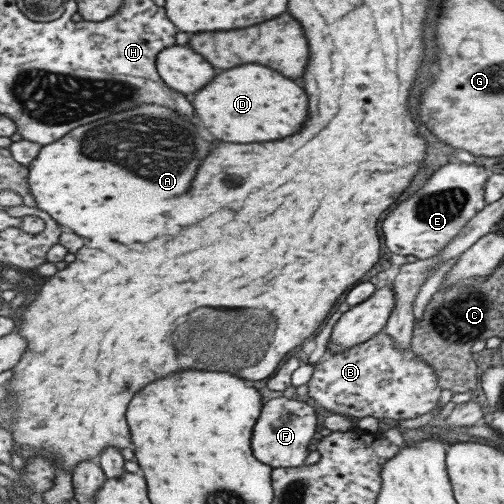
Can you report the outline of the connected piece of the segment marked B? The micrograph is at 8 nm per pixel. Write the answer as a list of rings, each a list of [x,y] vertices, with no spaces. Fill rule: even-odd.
[[[382,330],[365,343],[355,344],[354,347],[347,348],[346,351],[339,354],[331,354],[326,352],[323,358],[313,364],[311,381],[309,384],[309,396],[315,404],[327,410],[327,412],[335,414],[347,414],[349,417],[361,418],[363,416],[373,416],[378,420],[382,418],[390,418],[391,420],[413,419],[417,415],[423,415],[429,411],[434,414],[431,418],[435,418],[441,414],[441,406],[439,405],[440,388],[436,384],[435,370],[431,366],[427,366],[423,360],[419,360],[411,348],[407,350],[399,350],[393,348],[391,338]]]

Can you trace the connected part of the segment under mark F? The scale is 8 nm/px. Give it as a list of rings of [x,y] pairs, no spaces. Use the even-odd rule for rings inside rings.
[[[291,392],[268,400],[254,428],[255,456],[273,468],[302,467],[311,454],[311,440],[317,426],[317,414],[307,402],[299,402]]]

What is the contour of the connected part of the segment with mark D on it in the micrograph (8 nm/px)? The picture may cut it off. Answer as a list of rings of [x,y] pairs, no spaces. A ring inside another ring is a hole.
[[[243,64],[225,70],[211,86],[195,96],[195,108],[219,140],[251,144],[283,140],[301,132],[309,118],[309,96],[303,86],[261,64]]]

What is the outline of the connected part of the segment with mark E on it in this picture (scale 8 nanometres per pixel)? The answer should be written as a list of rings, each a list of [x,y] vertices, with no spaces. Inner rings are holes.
[[[475,164],[439,166],[421,188],[399,202],[381,222],[380,230],[389,252],[426,259],[441,251],[485,207],[483,193],[487,178],[487,172]]]

